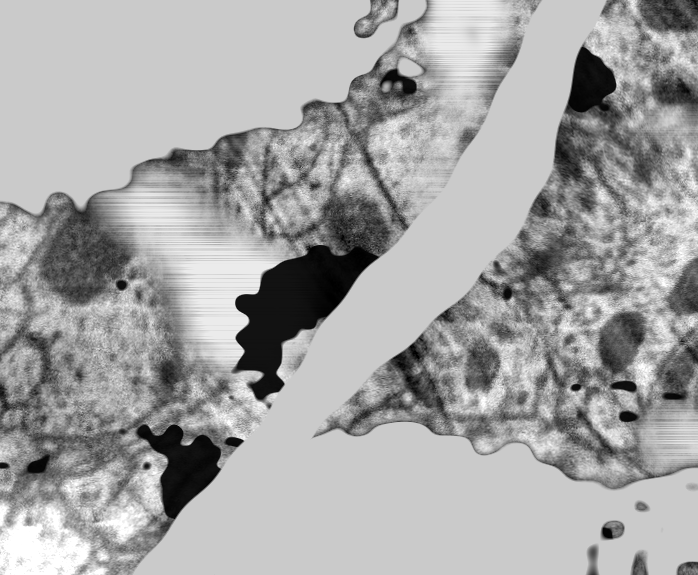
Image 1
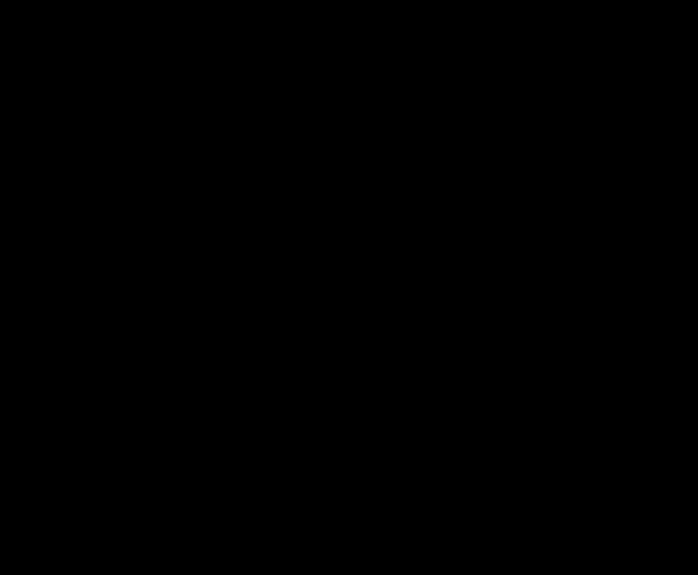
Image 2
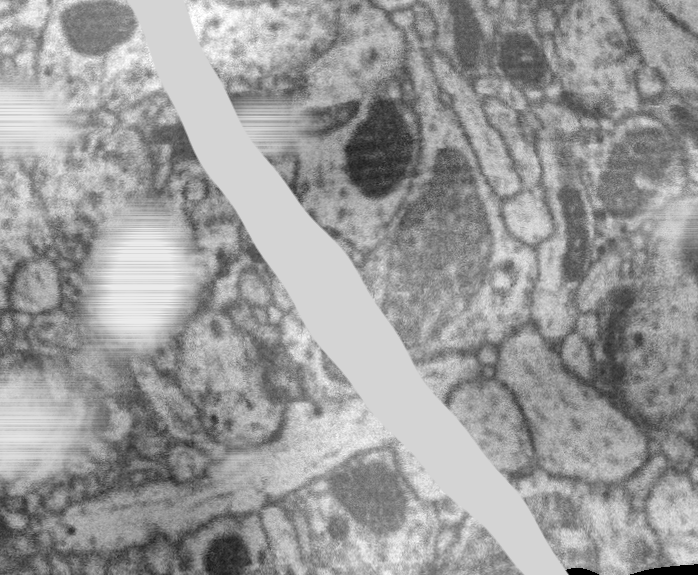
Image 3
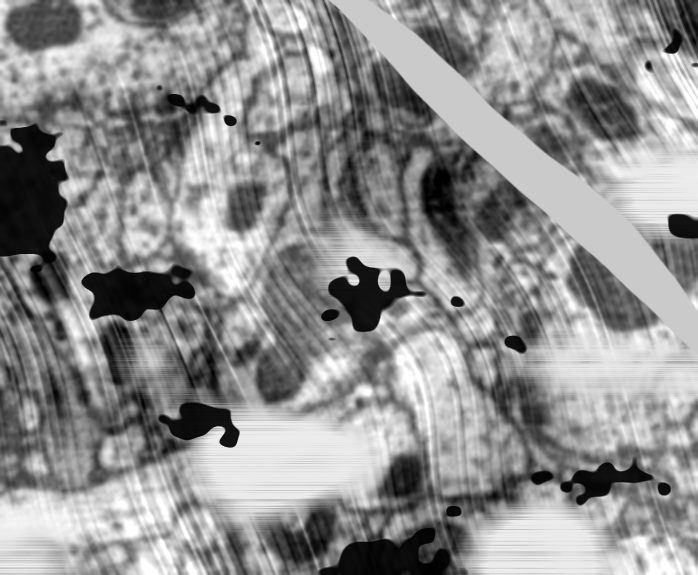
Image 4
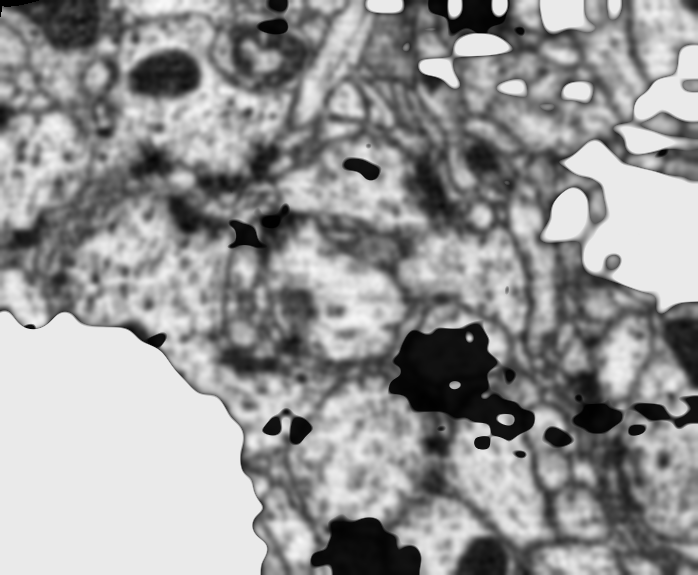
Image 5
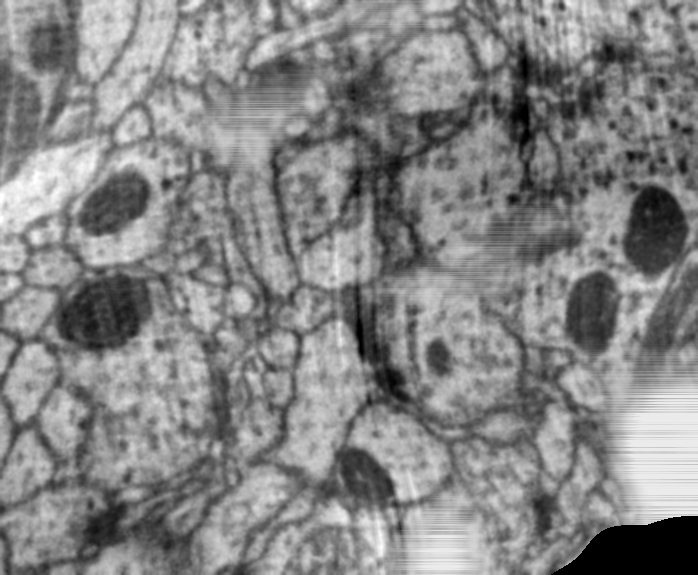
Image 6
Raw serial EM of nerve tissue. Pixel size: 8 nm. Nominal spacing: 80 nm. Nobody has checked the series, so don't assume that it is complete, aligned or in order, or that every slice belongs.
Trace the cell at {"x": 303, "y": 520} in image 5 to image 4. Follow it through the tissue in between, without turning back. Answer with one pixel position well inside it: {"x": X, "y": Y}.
{"x": 196, "y": 528}

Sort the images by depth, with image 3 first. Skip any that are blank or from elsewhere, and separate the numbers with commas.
3, 4, 1, 6, 5

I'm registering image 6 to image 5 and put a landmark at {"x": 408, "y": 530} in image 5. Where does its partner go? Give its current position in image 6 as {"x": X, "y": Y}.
{"x": 429, "y": 440}

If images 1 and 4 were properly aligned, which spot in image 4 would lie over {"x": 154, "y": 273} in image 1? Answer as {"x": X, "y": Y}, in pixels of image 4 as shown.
{"x": 548, "y": 303}

